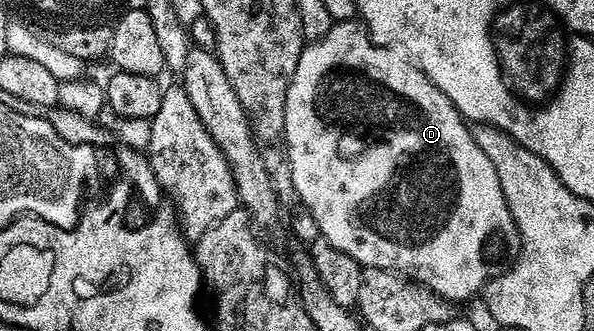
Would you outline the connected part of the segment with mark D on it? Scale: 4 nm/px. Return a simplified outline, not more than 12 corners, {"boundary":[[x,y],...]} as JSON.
{"boundary":[[361,21],[303,45],[318,233],[451,304],[522,238],[471,127]]}

